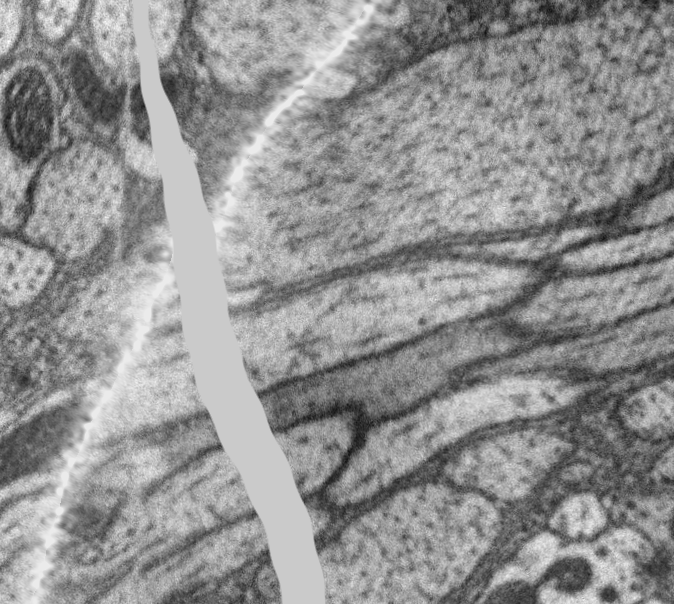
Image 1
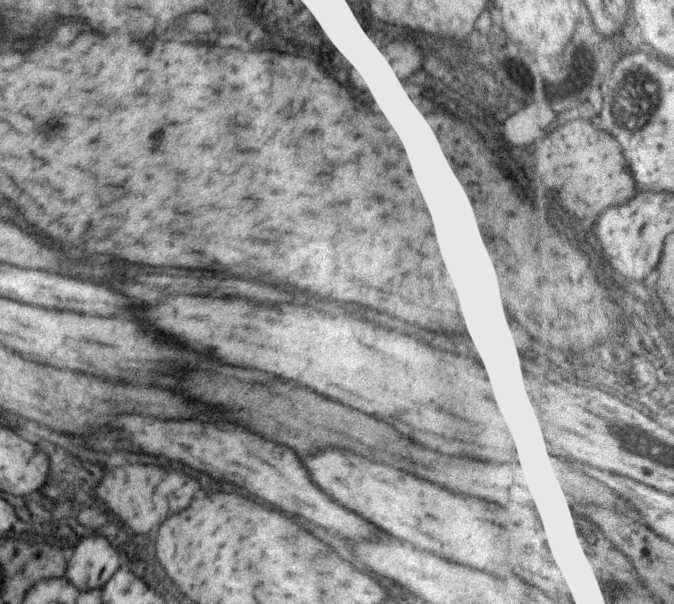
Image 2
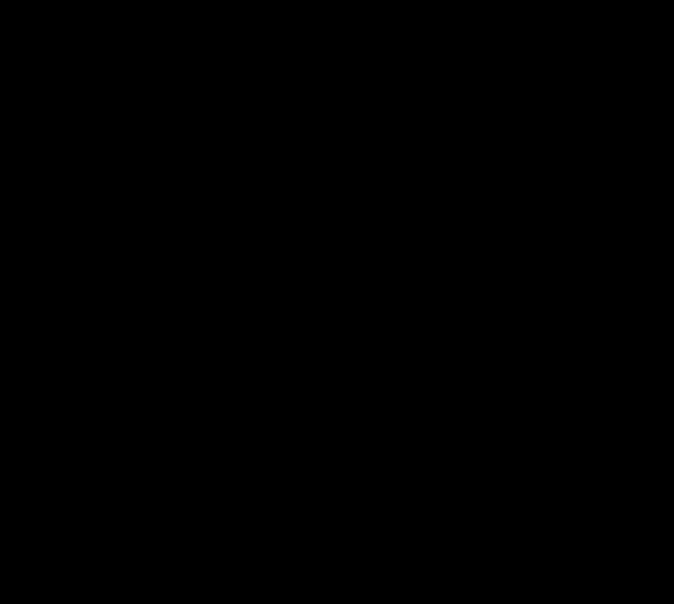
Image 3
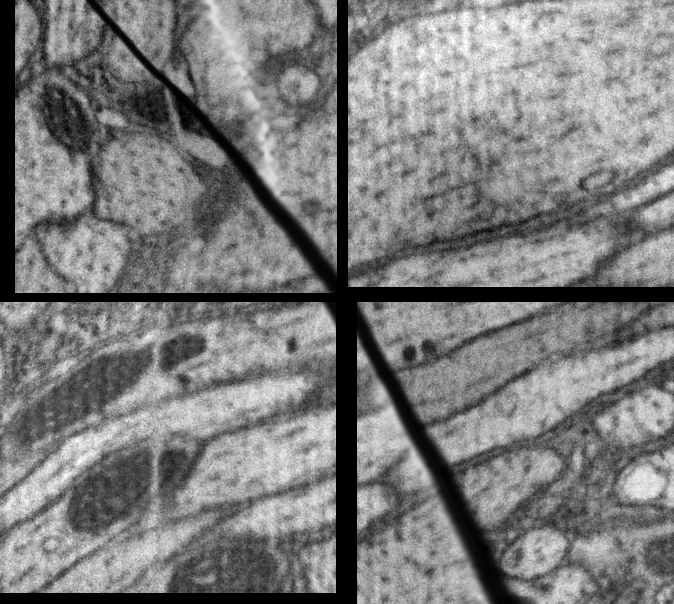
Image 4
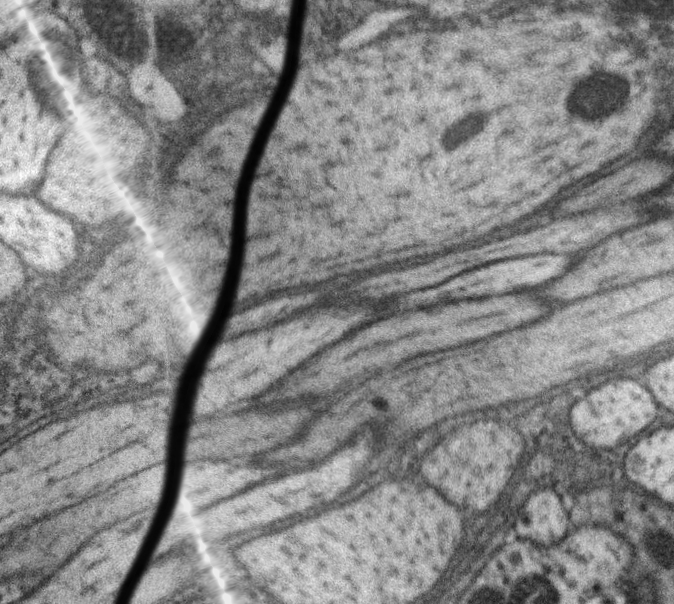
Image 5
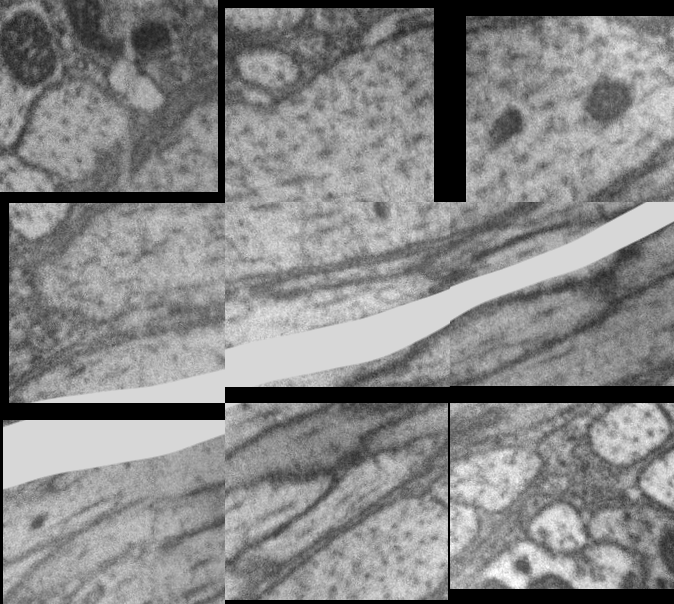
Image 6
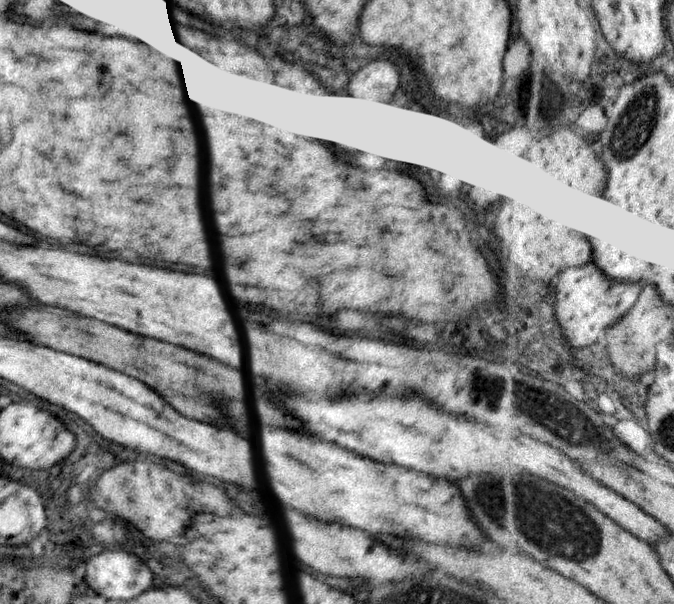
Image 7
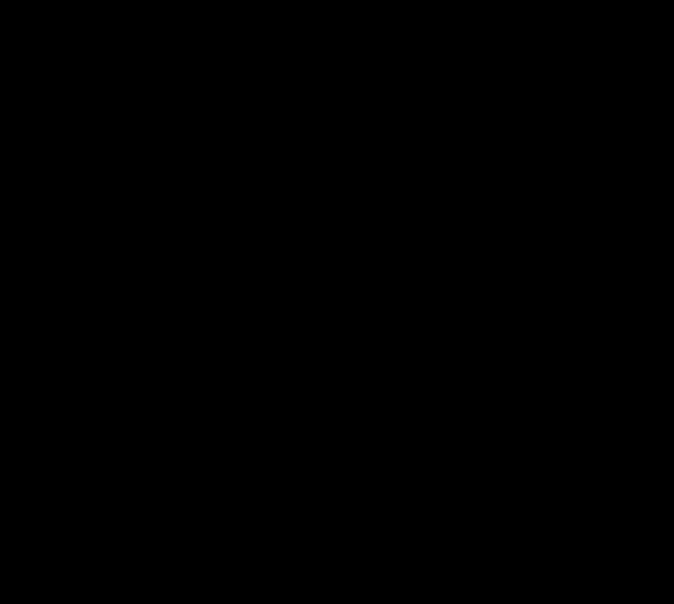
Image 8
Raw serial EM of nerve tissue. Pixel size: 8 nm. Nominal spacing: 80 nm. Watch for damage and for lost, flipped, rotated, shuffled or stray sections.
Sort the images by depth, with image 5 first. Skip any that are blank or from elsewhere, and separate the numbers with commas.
5, 6, 2, 1, 4, 7

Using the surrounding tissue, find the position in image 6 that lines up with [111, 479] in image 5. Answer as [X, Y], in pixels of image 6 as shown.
[98, 517]

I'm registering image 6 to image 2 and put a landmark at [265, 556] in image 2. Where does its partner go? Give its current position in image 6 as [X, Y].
[358, 567]

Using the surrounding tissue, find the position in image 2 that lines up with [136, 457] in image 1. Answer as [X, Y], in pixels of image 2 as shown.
[505, 473]

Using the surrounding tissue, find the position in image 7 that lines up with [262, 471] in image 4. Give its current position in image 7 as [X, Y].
[400, 519]

